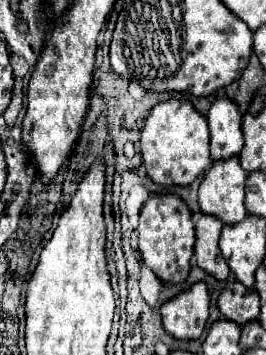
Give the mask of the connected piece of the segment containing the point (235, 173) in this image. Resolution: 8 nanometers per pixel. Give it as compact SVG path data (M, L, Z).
M239 158L213 162L199 186L199 206L203 214L219 218L223 224L237 224L247 216L245 210L245 170Z

